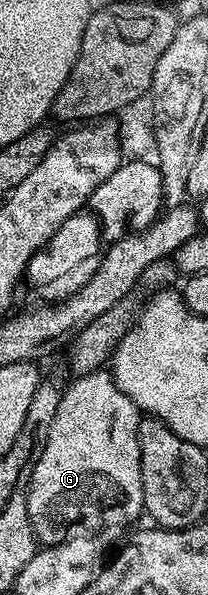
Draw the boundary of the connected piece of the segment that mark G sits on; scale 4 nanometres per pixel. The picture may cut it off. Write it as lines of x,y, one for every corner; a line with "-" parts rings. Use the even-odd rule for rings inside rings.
103,368
94,370
90,374
84,374
73,379
71,386
67,385
62,391
62,399
56,412
56,420
52,420
52,428
48,432
48,444
44,452
40,452
40,460
36,460
36,468
32,468
32,480
26,493
28,500
28,520
32,524
32,532
35,539
43,547
55,546
66,541
70,530
77,522
103,522
106,526
126,526
134,522
138,517
143,517
144,507
142,505
142,453
140,452
140,440
138,439
138,424
140,411
138,405
131,398
124,396
120,388
114,382
111,371

